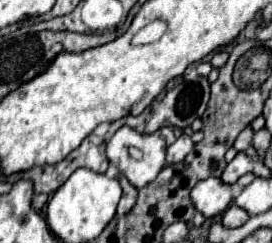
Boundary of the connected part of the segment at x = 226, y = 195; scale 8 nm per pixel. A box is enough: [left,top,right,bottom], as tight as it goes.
[191,177,233,217]

